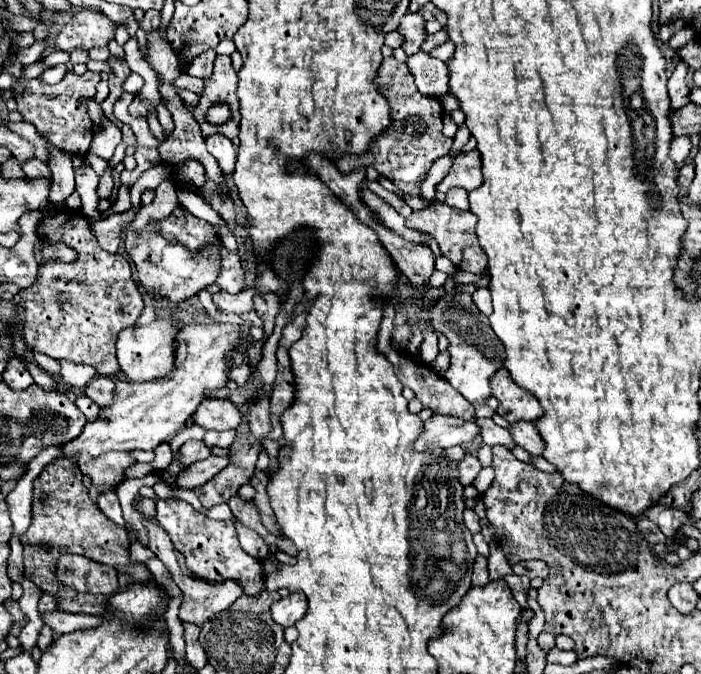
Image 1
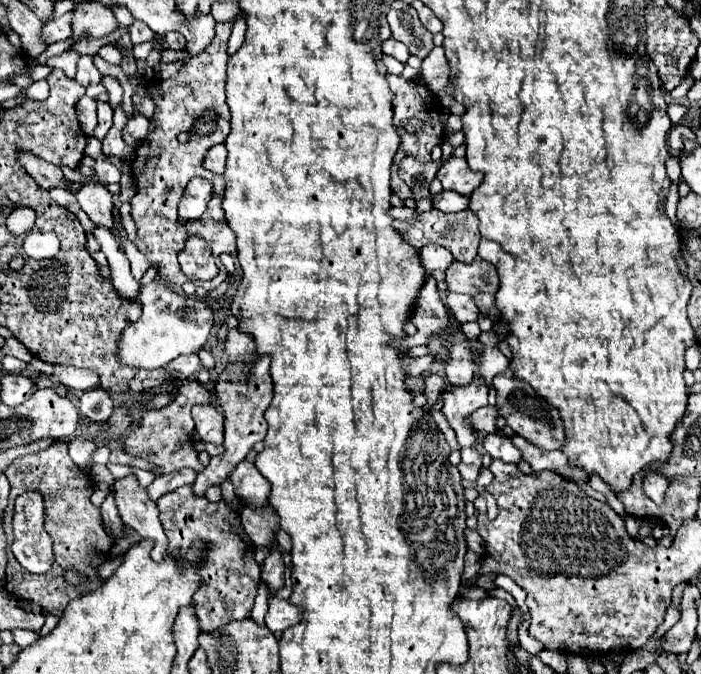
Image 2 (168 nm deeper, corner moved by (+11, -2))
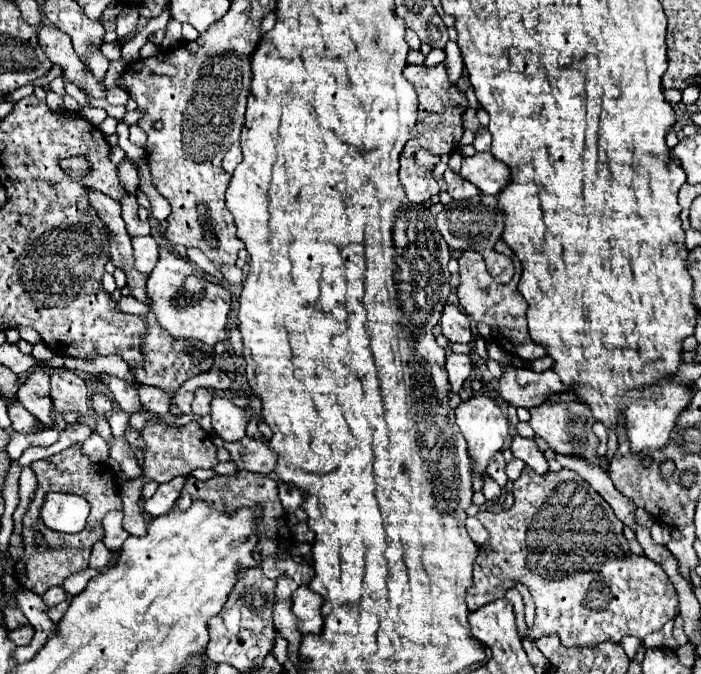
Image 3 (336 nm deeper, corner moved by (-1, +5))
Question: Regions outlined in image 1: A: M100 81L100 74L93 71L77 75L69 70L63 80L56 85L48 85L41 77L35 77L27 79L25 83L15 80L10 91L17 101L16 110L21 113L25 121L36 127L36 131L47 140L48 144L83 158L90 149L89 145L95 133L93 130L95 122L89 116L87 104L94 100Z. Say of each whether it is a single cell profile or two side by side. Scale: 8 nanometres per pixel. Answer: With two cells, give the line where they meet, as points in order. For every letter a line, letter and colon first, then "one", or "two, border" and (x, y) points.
A: one

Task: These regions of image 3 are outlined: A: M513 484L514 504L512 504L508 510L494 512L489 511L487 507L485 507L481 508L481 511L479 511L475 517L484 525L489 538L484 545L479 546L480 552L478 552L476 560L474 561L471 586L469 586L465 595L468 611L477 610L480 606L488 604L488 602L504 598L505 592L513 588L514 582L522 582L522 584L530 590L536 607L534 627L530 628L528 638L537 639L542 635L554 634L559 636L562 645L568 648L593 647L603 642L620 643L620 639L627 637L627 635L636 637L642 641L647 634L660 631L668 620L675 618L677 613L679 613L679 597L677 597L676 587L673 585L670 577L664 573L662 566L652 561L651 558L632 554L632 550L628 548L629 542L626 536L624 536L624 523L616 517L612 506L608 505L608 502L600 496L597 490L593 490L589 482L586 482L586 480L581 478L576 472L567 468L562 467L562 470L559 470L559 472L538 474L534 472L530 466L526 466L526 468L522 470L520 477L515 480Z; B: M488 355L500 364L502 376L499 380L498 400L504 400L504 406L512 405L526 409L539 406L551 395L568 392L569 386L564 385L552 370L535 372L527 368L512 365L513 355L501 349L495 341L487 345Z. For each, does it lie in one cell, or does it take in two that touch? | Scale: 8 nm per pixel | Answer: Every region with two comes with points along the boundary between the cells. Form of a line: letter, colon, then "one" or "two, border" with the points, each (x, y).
A: one
B: one

